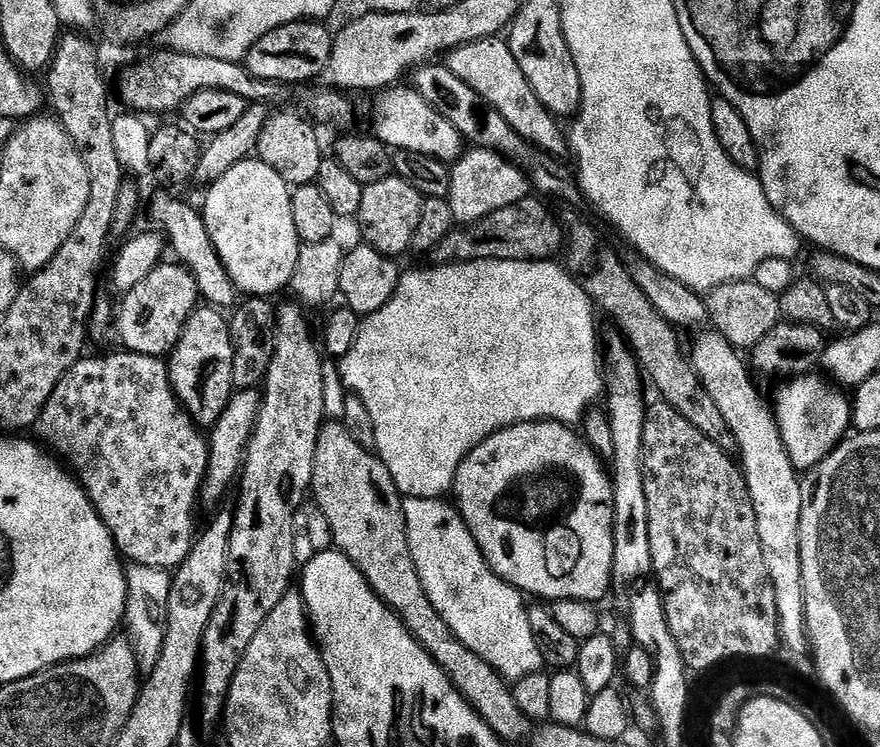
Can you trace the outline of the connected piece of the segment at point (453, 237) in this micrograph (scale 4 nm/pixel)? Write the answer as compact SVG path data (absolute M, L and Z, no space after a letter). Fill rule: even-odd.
M525 198L506 206L502 210L498 210L494 214L490 214L486 218L482 218L473 224L453 227L452 233L446 238L442 238L442 242L434 250L435 263L442 264L465 264L471 260L548 260L556 251L563 249L566 244L566 232L559 223L548 217L548 208L543 199Z

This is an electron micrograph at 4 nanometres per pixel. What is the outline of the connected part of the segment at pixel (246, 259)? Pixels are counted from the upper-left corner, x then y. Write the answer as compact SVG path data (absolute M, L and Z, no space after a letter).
M249 158L238 162L230 170L226 170L226 174L212 181L207 189L208 197L204 200L204 208L202 207L204 225L210 238L216 243L216 253L220 255L224 269L245 297L272 298L285 287L283 282L252 282L252 278L258 278L266 272L266 228L264 228L266 206L268 210L274 212L274 218L282 222L284 244L302 246L300 235L296 232L294 218L288 220L292 192L286 196L284 192L289 188L287 182L270 166L266 166L263 160Z

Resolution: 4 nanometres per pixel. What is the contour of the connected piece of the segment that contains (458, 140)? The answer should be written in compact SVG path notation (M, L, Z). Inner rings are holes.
M393 86L379 93L376 104L376 132L381 144L392 150L426 154L445 162L455 162L466 151L466 140L450 122L412 86Z

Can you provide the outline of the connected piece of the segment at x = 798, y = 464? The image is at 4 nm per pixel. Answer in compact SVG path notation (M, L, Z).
M808 375L789 379L789 384L777 394L776 404L774 402L776 427L797 470L809 470L824 461L852 428L852 400L840 392L831 392L818 377Z

